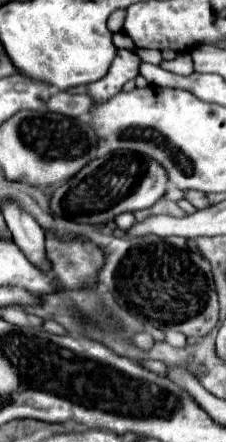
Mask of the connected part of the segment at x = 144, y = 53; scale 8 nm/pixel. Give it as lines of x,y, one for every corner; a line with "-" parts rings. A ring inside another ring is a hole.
135,50
135,52
143,62
149,62
149,64
161,64
163,62
163,56
159,50

